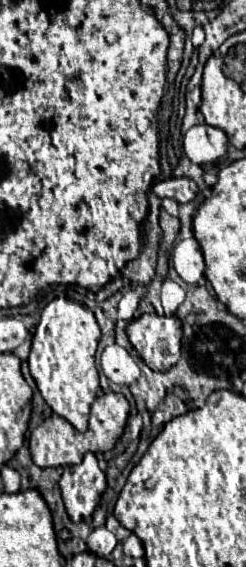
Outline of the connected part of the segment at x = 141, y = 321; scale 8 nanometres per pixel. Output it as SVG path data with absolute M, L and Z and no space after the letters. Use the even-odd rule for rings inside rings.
M142 314L128 324L126 332L148 368L164 372L180 360L182 322L176 316Z

